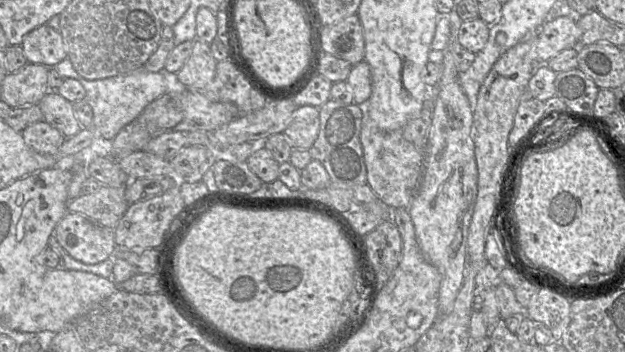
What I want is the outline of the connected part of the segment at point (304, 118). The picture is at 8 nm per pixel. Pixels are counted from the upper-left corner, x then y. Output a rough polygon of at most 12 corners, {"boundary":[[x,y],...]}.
{"boundary":[[297,107],[283,134],[292,149],[309,150],[319,109]]}

